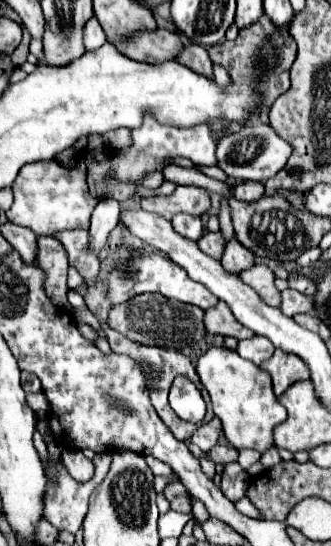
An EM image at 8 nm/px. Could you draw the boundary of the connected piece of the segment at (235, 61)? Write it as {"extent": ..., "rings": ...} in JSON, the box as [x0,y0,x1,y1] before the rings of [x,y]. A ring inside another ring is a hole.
{"extent":[208,17,296,105],"rings":[[[260,17],[258,23],[240,29],[236,41],[224,41],[214,47],[208,47],[208,55],[214,63],[220,63],[228,69],[230,77],[246,77],[246,81],[258,81],[258,85],[266,85],[266,101],[268,105],[274,99],[288,91],[290,87],[290,67],[296,59],[296,41],[288,35],[288,29],[274,29],[266,17]]]}

